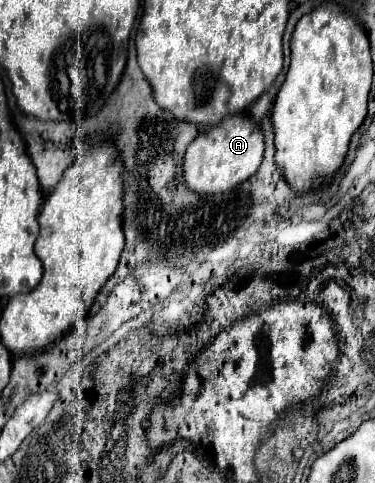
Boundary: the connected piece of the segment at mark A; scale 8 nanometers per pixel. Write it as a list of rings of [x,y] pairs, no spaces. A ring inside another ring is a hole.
[[[227,116],[223,124],[203,130],[187,148],[183,160],[183,180],[191,192],[221,194],[253,176],[263,158],[263,134],[247,116]]]

